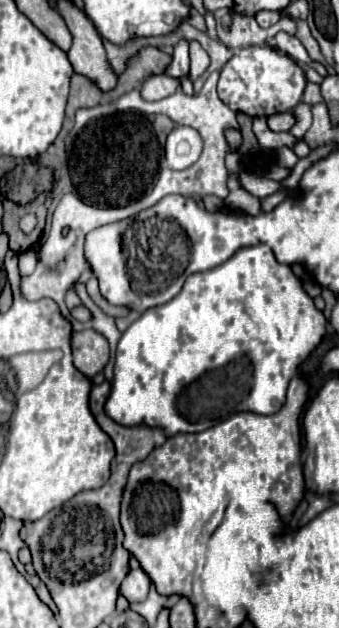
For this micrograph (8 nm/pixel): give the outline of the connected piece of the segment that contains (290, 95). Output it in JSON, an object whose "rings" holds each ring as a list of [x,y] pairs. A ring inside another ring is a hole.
{"rings":[[[269,44],[247,46],[235,50],[231,60],[223,66],[219,78],[219,98],[235,112],[243,112],[253,118],[271,116],[293,110],[301,102],[305,86],[307,78],[303,68],[289,54],[283,54]]]}

